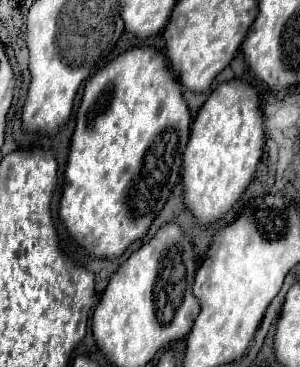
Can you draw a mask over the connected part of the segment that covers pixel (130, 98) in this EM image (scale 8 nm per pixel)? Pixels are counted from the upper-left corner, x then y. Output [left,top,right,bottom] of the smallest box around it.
[60,46,190,258]

